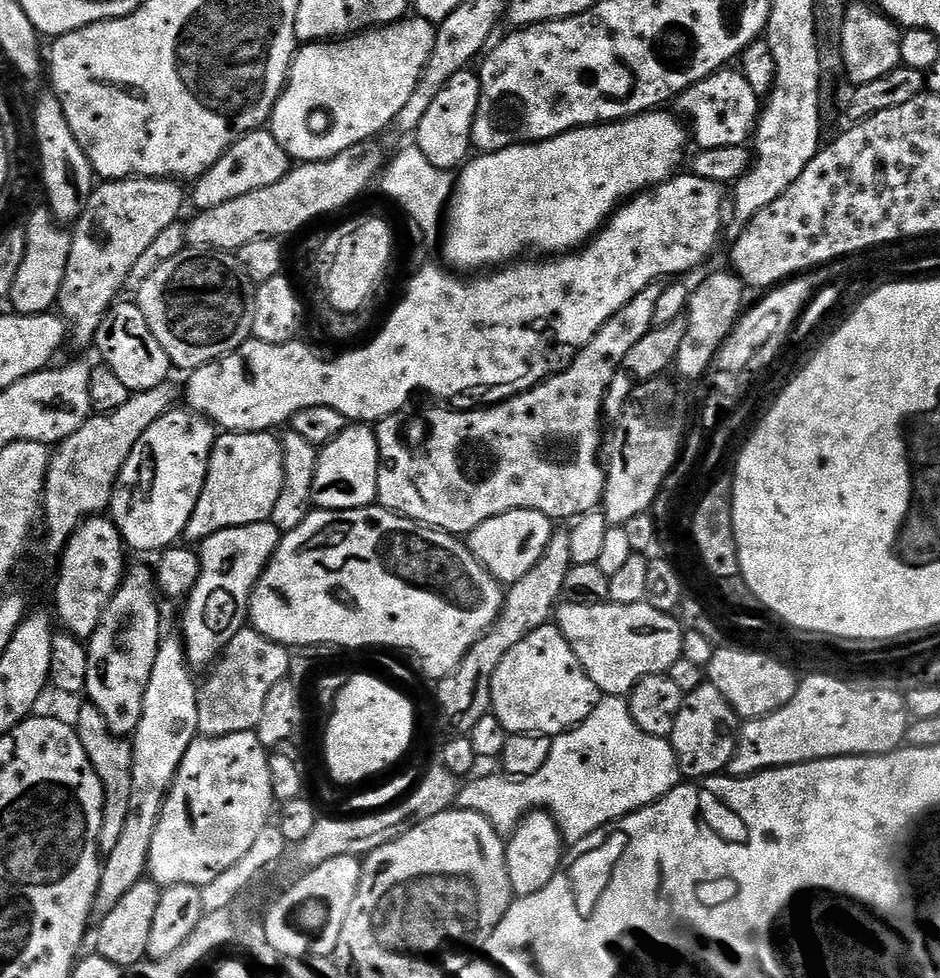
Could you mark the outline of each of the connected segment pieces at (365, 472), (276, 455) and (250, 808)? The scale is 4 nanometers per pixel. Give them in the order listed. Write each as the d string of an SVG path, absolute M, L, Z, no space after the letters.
M349 423L346 430L334 442L319 449L320 457L314 474L314 490L312 503L316 506L330 506L334 510L354 510L355 508L371 508L377 503L378 466L380 465L380 451L376 441L375 431L367 423Z
M221 431L216 437L206 482L202 486L202 494L198 498L198 506L194 506L194 514L190 514L190 522L186 526L183 539L203 542L210 534L218 534L223 528L237 528L251 524L263 524L271 521L274 506L278 502L278 494L282 494L282 446L280 436L267 432L226 432Z
M255 731L235 732L225 736L200 736L192 741L190 750L186 750L186 758L182 758L174 774L164 799L162 814L154 826L147 875L155 884L189 884L201 889L205 884L214 882L222 870L230 870L230 866L234 866L234 862L238 862L238 858L250 850L254 838L258 838L261 830L270 823L274 812L269 755L269 749L262 746Z

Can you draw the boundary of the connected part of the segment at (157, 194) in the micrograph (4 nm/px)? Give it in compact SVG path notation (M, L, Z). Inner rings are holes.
M134 176L131 180L110 180L93 187L88 205L71 229L70 258L58 301L58 312L70 329L71 343L73 340L84 348L95 341L102 318L117 303L116 295L125 291L134 262L166 226L181 219L184 204L186 208L185 185L171 178Z

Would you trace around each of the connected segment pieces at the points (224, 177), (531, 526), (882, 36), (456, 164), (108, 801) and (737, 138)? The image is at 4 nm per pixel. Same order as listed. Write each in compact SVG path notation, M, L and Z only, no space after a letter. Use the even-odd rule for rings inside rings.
M271 130L248 132L241 140L234 141L231 146L191 185L190 204L193 209L205 212L214 210L214 206L222 206L222 202L234 202L234 198L242 198L242 194L250 194L254 190L262 190L266 186L274 186L290 171L290 158L282 146L278 146L278 138L274 138Z
M519 508L486 518L486 522L467 533L466 543L474 558L500 585L510 586L538 566L538 558L542 558L553 531L554 522L549 516L533 508Z
M849 3L842 22L842 62L844 76L852 86L875 82L890 70L901 67L900 55L906 52L900 25L885 16L879 8L868 4Z
M465 70L454 74L442 90L438 90L438 98L426 109L422 122L418 122L418 130L414 133L414 144L426 154L426 159L434 166L445 170L456 170L469 159L473 151L472 127L480 101L480 77L475 71Z
M84 702L84 705L77 710L74 727L82 742L82 750L86 750L86 758L90 758L90 762L102 782L104 809L102 810L100 850L101 853L107 854L110 850L114 850L118 837L122 834L122 829L126 827L126 814L130 806L130 774L134 766L132 741L110 731L106 726L106 718L102 718L98 706L94 706L91 702Z
M732 70L715 72L675 97L675 111L692 119L690 132L697 149L747 145L753 139L762 111L761 97L756 96L740 70L728 71Z

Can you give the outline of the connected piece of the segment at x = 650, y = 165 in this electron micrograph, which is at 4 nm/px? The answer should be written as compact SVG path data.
M668 110L643 112L640 116L632 116L629 120L613 120L607 124L590 124L586 128L575 128L569 132L563 132L552 140L537 140L535 144L516 144L512 148L502 149L501 152L485 152L477 155L477 160L469 159L459 169L454 180L451 197L446 205L448 225L444 228L445 261L443 260L443 263L449 269L468 274L473 270L492 270L497 266L507 265L525 254L567 254L583 248L600 231L608 217L616 211L619 205L631 200L633 196L641 192L647 192L648 189L663 184L679 169L676 167L684 160L684 147L690 144L690 132L685 125L684 128L680 125L681 117L675 111L664 111Z

